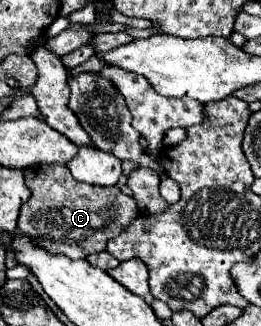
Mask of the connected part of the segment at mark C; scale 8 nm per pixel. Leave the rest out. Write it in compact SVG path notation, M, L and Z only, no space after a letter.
M35 165L27 167L23 173L31 197L21 205L17 229L51 253L63 253L69 259L85 259L91 253L105 251L105 243L139 215L135 199L121 193L119 187L79 183L65 165Z

